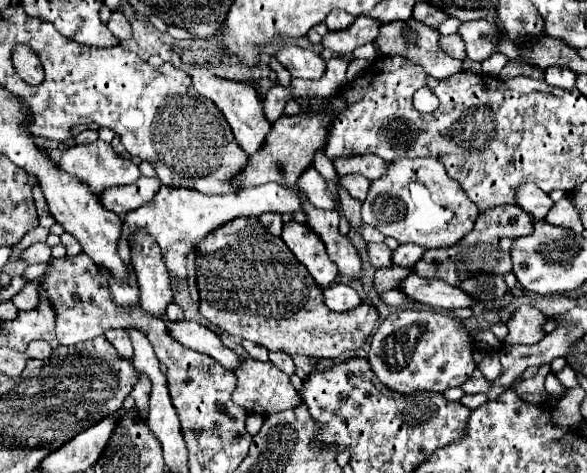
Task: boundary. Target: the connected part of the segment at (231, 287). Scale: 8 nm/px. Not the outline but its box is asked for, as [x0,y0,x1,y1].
[195,217,379,359]

